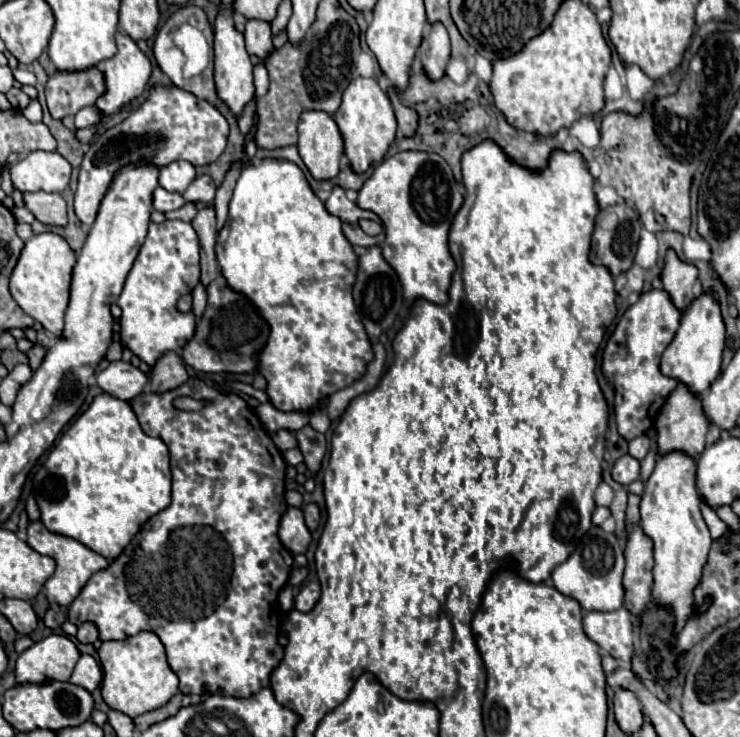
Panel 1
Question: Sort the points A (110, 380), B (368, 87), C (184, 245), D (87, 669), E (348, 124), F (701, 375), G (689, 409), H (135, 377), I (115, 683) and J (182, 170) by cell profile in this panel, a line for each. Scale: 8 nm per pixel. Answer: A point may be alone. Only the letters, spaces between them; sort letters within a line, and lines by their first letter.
A H
B E
C
D
F
G
I
J

